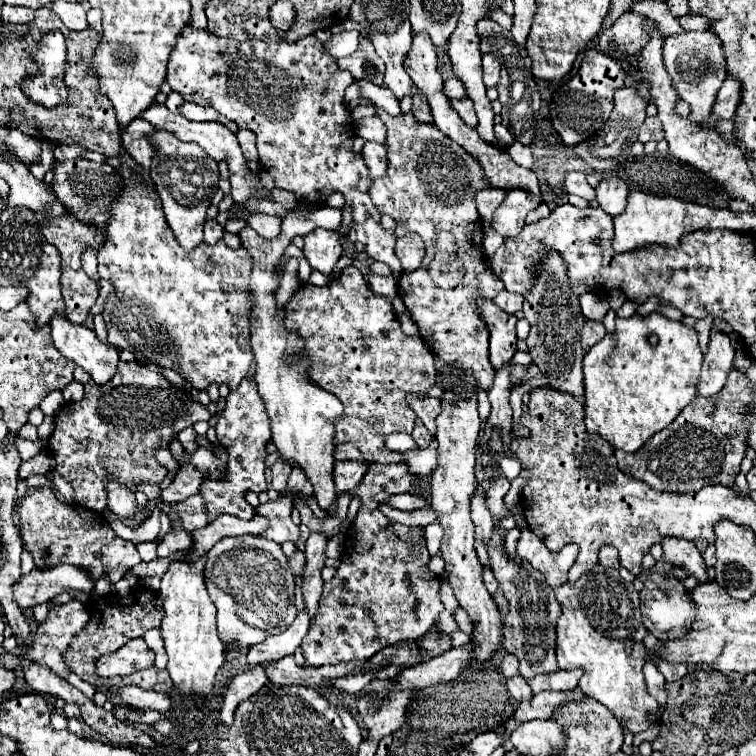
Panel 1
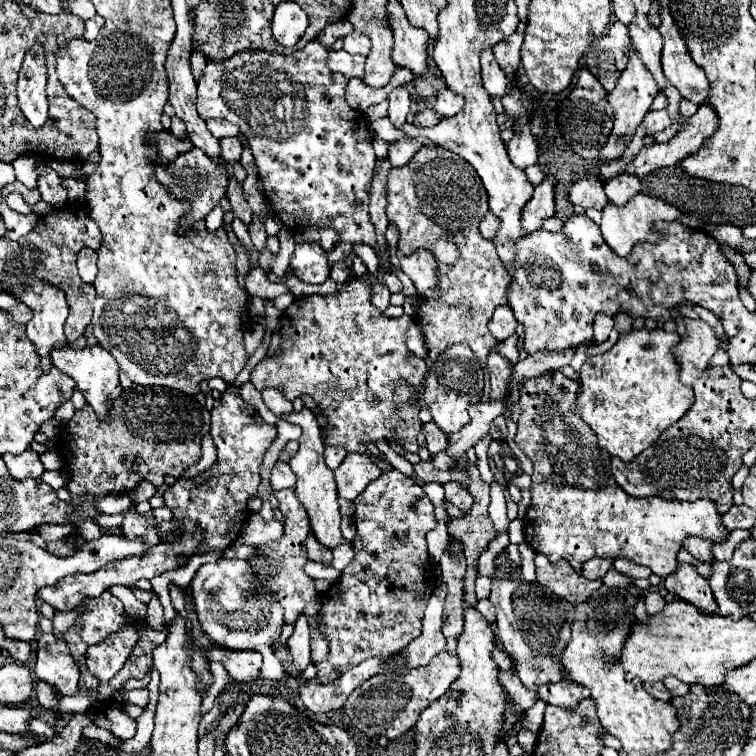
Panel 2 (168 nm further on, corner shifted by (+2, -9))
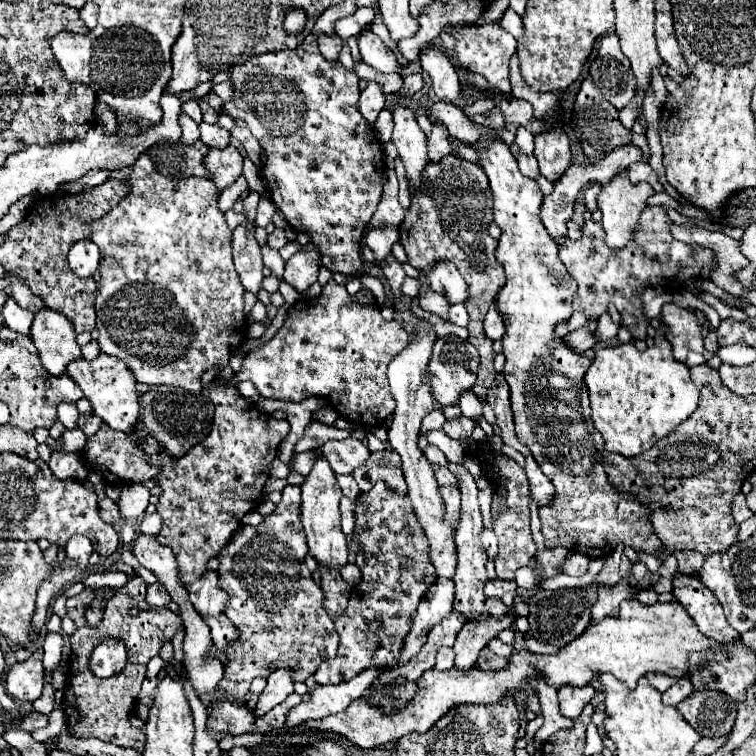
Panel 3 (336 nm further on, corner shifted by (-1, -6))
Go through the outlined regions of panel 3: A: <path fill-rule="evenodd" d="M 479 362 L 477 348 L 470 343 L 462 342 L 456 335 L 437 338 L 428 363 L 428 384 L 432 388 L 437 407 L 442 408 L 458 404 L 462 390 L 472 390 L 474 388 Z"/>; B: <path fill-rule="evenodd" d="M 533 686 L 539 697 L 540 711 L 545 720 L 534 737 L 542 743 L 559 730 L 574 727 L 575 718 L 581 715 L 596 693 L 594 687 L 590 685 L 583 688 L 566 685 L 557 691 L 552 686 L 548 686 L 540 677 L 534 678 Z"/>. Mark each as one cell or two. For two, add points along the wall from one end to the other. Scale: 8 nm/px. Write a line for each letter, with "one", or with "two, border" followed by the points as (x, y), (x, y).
A: one
B: two, border (558, 691), (557, 701), (560, 712), (573, 720)

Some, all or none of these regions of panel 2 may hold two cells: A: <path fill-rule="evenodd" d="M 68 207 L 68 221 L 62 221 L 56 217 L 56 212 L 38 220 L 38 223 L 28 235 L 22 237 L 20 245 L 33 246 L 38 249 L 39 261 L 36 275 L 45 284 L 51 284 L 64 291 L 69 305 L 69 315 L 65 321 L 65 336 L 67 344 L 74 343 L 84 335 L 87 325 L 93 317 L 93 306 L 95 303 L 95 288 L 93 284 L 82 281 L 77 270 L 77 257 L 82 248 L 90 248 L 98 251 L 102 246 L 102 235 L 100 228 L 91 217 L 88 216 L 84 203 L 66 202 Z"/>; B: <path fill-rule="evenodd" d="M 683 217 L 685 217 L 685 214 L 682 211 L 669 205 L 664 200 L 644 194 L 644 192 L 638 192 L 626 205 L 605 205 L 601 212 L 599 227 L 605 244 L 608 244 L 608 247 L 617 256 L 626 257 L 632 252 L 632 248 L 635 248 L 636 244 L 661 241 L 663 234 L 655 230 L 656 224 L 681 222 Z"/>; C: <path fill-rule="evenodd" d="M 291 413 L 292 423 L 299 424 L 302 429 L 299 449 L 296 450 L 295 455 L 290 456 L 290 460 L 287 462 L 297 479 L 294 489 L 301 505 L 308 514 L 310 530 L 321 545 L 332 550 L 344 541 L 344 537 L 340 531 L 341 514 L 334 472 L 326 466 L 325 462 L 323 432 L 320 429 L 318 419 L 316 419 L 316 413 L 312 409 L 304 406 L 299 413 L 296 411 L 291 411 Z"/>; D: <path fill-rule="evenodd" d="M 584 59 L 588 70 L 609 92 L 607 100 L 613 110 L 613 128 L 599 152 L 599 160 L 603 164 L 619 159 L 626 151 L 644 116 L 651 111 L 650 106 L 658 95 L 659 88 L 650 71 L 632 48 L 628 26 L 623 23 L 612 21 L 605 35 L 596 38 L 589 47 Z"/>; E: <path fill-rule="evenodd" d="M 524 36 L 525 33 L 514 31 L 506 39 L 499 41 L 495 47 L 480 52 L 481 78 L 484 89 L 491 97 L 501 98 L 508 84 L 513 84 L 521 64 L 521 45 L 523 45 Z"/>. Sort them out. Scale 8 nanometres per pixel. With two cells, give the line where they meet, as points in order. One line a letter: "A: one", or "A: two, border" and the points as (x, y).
A: one
B: one
C: one
D: two, border (631, 46), (624, 52), (628, 60), (611, 92)
E: two, border (493, 48), (492, 52), (495, 60), (505, 72), (509, 83)

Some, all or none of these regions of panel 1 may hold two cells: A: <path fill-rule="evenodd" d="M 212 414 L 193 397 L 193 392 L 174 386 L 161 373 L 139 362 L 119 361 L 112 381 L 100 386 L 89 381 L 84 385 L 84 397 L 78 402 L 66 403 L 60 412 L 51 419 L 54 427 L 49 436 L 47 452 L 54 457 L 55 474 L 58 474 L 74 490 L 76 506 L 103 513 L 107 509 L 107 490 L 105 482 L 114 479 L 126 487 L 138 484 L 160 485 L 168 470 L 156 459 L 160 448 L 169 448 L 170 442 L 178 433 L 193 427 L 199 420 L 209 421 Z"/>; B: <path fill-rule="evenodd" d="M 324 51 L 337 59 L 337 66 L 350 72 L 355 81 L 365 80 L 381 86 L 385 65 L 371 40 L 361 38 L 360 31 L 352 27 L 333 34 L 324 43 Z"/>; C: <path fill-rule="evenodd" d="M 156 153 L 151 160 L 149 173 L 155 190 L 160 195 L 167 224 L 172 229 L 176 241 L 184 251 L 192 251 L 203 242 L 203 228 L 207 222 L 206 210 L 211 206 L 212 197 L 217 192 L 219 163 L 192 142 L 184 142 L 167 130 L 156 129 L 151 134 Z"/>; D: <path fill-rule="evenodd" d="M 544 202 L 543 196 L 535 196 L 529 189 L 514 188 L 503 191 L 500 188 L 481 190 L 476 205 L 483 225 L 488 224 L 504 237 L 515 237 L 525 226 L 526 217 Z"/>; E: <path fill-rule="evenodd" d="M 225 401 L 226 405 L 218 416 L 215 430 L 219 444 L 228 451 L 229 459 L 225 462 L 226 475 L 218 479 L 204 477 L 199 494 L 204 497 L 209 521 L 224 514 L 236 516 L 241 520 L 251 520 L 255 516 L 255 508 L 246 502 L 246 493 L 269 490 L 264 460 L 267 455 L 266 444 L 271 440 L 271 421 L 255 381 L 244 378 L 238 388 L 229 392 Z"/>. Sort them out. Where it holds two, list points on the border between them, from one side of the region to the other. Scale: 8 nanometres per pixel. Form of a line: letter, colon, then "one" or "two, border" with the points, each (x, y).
A: one
B: two, border (361, 38), (357, 47), (349, 55), (336, 58)
C: one
D: two, border (507, 191), (493, 213), (491, 224)
E: one

